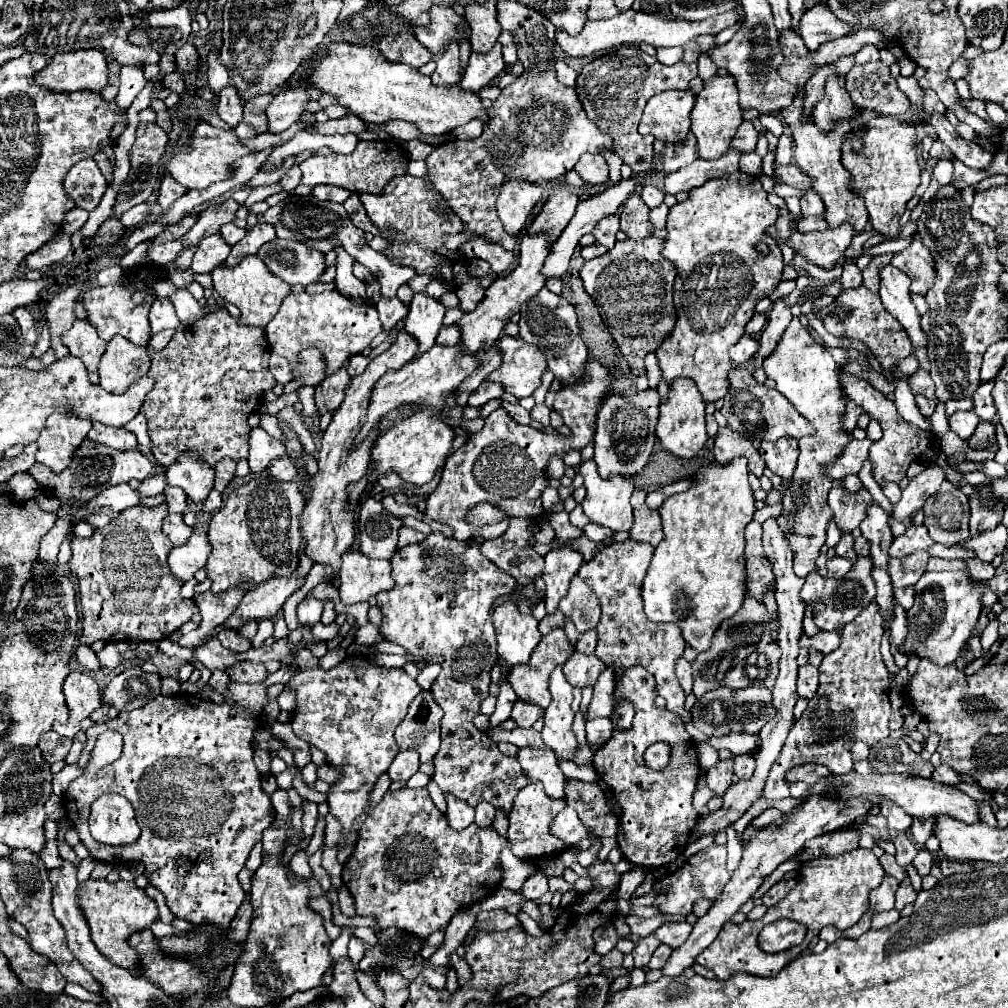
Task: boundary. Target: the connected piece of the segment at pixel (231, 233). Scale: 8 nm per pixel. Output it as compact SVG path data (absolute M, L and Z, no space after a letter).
M227 223L225 227L221 227L221 231L219 231L219 233L223 235L223 239L225 239L229 245L235 245L237 241L241 241L241 239L243 239L245 229L239 229L235 223Z

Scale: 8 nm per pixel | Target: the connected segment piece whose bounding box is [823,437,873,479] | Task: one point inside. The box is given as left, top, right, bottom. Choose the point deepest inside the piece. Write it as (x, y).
(856, 451)

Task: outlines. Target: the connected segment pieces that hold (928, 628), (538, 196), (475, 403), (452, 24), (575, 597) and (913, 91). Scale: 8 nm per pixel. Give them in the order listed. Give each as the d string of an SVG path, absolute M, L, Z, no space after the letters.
M967 571L923 573L915 589L915 603L907 611L909 635L905 637L905 645L899 647L899 651L915 651L919 657L929 657L939 665L949 665L959 657L963 643L971 637L981 613L981 597L989 589L985 583L975 583Z
M513 179L505 183L497 199L497 213L509 235L523 231L533 207L543 199L543 185L525 179Z
M483 381L471 395L469 395L469 405L471 407L481 407L491 399L497 399L505 393L505 387L501 387L501 383L491 383L491 381Z
M431 5L429 9L429 25L425 27L413 27L413 33L417 41L421 41L425 47L433 51L435 57L441 55L445 49L445 39L459 39L457 25L463 23L463 17L459 17L451 7Z
M577 575L571 579L569 591L561 599L559 609L563 611L565 617L569 617L575 623L575 627L577 627L579 633L595 629L597 619L601 615L597 597L593 597L593 593L589 591L589 587Z
M897 77L897 87L909 97L911 101L911 111L917 113L923 109L923 93L919 89L919 83L915 77Z

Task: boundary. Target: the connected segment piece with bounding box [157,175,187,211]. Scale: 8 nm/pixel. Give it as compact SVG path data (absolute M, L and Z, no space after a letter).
M163 175L161 185L159 185L159 193L157 193L157 203L165 211L165 207L169 207L169 203L179 199L185 191L187 191L187 187L181 187L171 175Z

